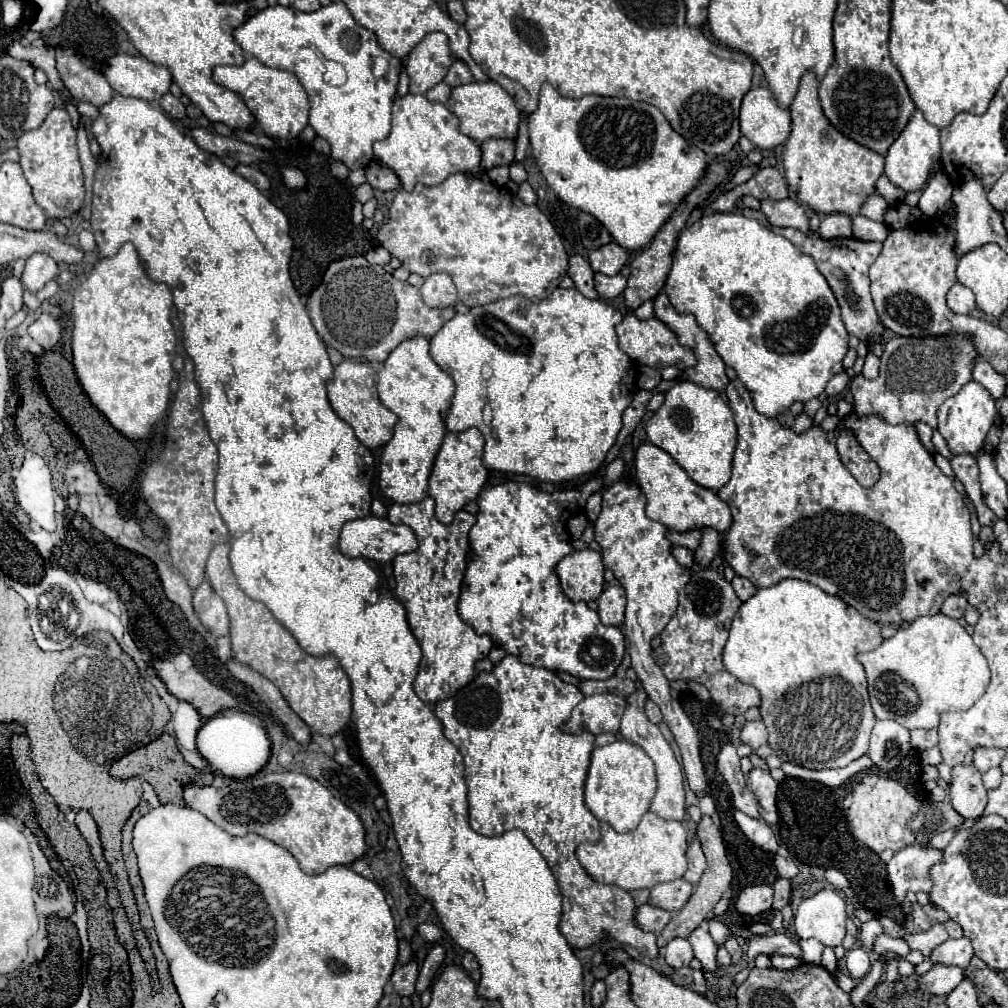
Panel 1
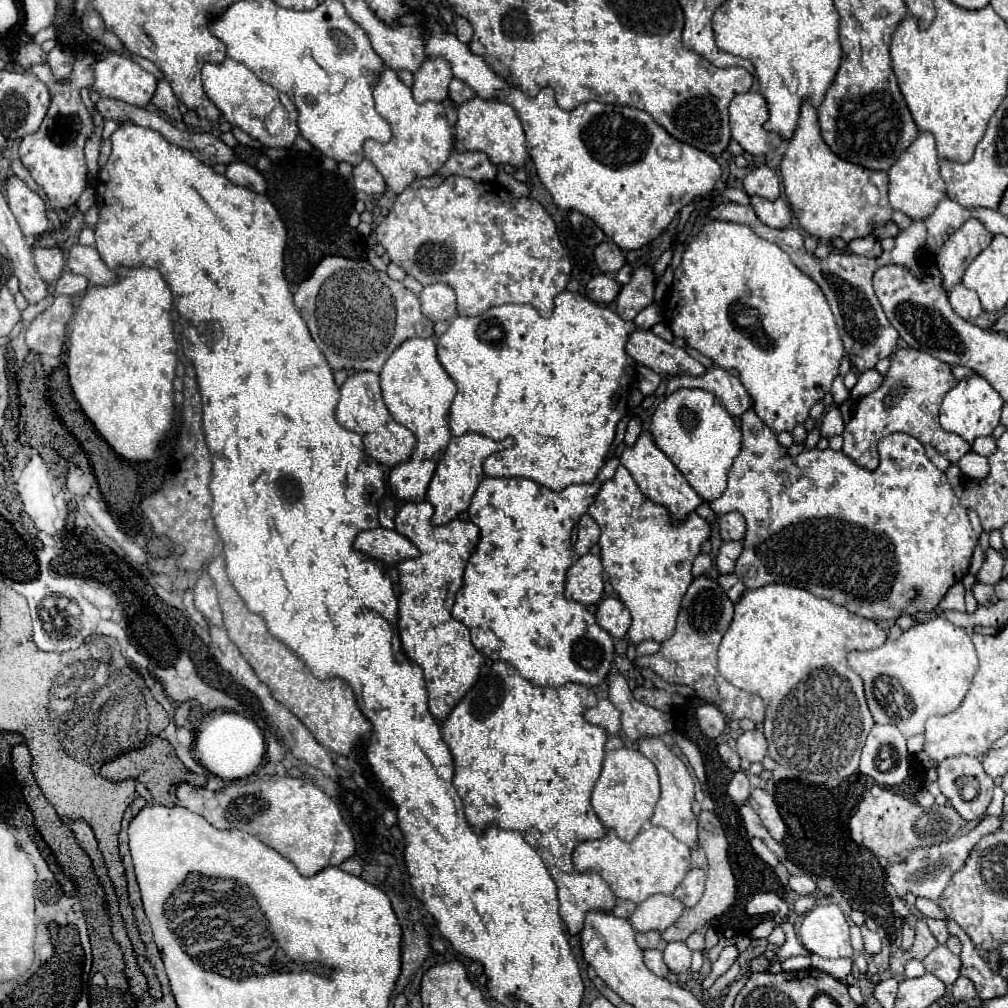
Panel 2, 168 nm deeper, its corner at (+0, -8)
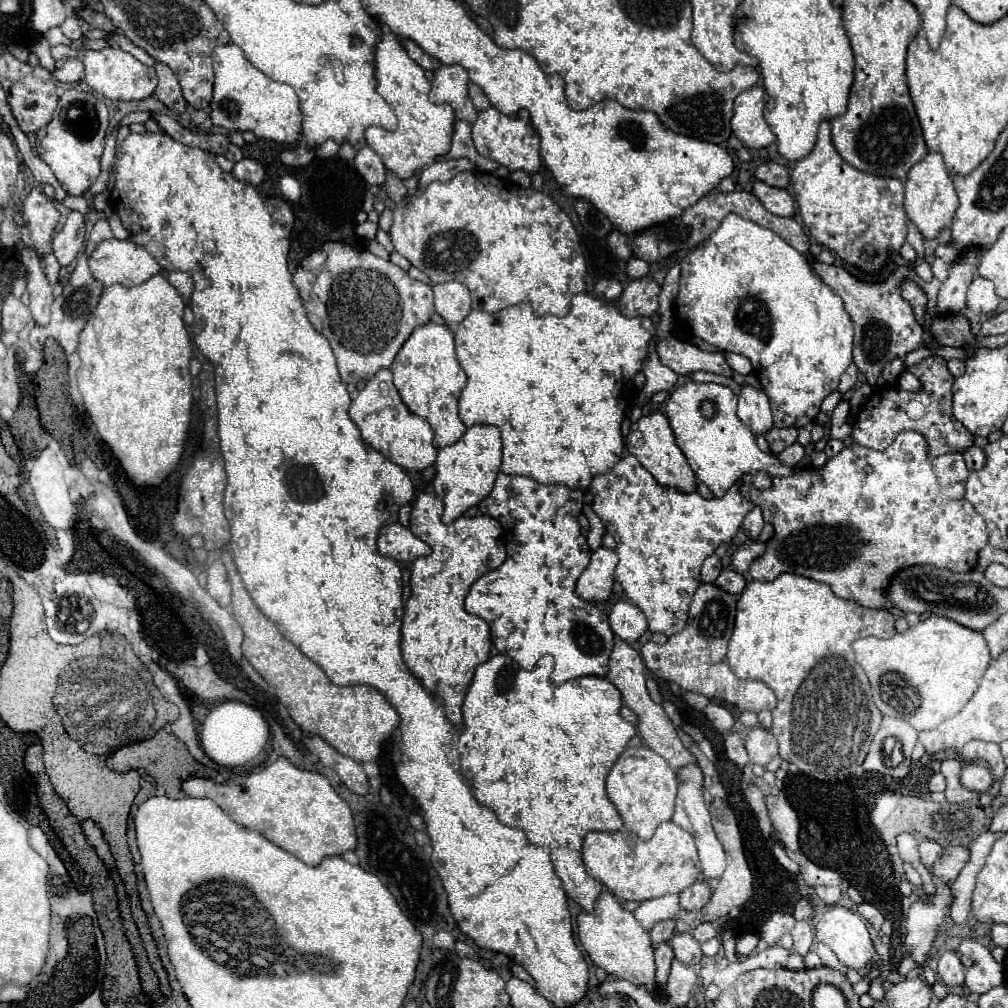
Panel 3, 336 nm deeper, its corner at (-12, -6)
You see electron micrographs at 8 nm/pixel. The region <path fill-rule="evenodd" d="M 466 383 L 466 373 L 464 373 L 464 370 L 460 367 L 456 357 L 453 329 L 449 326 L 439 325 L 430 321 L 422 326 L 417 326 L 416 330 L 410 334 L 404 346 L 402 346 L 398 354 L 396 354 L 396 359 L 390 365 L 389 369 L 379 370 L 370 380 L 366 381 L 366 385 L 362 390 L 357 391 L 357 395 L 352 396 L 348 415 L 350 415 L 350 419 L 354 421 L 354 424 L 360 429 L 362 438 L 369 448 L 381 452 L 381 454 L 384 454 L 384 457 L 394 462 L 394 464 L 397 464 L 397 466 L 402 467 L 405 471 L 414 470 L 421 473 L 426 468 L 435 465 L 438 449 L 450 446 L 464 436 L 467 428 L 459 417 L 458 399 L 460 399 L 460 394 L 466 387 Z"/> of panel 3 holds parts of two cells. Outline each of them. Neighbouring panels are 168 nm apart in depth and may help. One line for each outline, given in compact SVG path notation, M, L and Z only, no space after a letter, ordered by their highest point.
M433 321L417 326L396 354L389 370L404 405L412 414L427 420L432 427L435 448L450 446L464 436L467 428L459 417L458 399L466 387L467 377L456 357L451 327Z
M389 369L379 370L357 395L352 396L348 410L350 419L360 429L364 442L402 467L405 471L418 473L435 465L438 449L434 446L434 432L427 420L423 420L408 410L393 383Z

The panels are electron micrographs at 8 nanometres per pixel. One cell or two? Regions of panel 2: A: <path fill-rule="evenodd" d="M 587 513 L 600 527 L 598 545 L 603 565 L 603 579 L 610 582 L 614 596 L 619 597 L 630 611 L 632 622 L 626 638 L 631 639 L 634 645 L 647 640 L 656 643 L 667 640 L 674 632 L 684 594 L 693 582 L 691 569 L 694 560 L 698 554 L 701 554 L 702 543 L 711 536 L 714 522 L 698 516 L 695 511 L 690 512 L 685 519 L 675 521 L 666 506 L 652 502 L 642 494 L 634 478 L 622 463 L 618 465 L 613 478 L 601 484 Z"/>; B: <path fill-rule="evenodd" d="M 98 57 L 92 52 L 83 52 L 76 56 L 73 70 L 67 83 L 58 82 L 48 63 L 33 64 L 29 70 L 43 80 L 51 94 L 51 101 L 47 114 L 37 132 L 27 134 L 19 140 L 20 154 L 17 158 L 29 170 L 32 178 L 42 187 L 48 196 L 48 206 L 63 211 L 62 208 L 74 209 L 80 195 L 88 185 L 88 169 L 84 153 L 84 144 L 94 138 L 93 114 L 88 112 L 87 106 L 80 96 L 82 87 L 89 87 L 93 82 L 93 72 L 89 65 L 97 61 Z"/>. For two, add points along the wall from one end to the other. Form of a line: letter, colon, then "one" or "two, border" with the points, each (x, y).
A: one
B: one

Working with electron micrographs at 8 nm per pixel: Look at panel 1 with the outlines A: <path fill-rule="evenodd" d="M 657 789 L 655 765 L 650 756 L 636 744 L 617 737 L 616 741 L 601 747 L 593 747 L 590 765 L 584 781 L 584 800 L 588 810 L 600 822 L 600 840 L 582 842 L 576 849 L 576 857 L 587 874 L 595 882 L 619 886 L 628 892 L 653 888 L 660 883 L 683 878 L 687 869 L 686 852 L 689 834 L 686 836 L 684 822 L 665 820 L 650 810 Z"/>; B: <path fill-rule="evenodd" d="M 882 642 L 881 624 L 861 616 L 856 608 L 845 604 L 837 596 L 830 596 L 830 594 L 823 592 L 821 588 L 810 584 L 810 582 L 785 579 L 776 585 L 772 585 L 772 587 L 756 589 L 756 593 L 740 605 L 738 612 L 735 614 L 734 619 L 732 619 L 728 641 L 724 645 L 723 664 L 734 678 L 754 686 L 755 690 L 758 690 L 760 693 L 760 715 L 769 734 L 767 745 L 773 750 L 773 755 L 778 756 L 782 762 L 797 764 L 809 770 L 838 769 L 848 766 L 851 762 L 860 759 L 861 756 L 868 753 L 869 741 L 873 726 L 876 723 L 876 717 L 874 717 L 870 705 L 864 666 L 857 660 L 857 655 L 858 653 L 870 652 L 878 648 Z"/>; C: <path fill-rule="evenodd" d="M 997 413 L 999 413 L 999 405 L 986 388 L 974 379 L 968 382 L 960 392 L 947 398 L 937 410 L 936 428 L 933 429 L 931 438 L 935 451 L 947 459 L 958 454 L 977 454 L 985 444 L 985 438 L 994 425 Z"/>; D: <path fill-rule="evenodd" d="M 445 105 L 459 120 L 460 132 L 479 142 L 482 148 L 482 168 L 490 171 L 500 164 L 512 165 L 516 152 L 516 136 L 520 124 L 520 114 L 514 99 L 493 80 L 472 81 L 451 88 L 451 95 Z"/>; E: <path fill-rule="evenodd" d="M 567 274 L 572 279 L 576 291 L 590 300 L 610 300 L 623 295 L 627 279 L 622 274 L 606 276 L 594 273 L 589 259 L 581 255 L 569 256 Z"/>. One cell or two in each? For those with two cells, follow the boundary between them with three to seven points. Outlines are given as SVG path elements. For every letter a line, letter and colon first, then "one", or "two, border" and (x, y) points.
A: two, border (651, 812), (646, 811), (630, 831), (618, 832), (605, 821), (600, 824)
B: one
C: two, border (937, 428), (948, 450), (953, 454)
D: two, border (515, 137), (492, 137), (484, 139), (479, 143)
E: two, border (595, 273), (593, 284), (601, 298)

